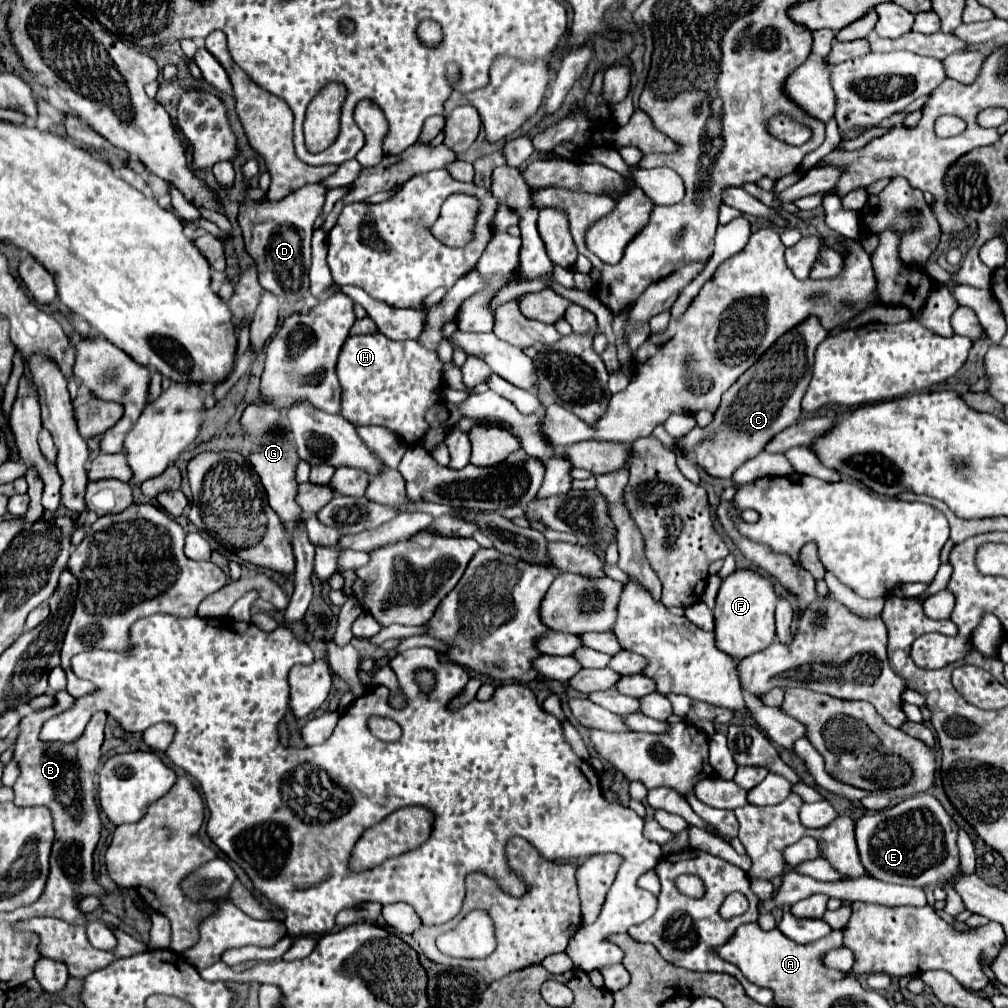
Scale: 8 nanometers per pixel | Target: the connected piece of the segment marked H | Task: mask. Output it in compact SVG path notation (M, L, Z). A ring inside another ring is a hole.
M381 332L349 336L337 362L337 376L343 386L343 418L355 426L385 426L407 444L421 442L427 432L425 412L441 400L441 366L437 352L423 350L417 340L395 342Z

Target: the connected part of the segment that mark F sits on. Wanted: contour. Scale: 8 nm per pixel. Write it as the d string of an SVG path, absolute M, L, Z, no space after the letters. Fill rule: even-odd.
M735 570L729 574L717 594L715 604L715 640L719 650L733 658L745 658L767 648L775 640L775 604L777 594L771 580L755 570Z

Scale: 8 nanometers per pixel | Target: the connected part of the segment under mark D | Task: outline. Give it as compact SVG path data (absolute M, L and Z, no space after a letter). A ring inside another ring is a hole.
M311 184L299 188L295 194L283 198L283 202L261 202L257 206L243 204L239 210L239 226L243 230L245 246L259 270L259 284L275 294L297 292L309 288L311 266L311 232L313 222L321 214L327 188L323 184Z

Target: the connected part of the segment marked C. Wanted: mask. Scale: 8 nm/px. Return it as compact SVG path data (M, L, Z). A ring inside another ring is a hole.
M817 316L805 318L801 324L785 332L725 394L715 420L707 428L695 426L683 440L681 450L691 450L697 464L711 476L729 478L747 460L765 450L767 442L793 426L801 416L801 398L813 374L815 348L829 336Z

